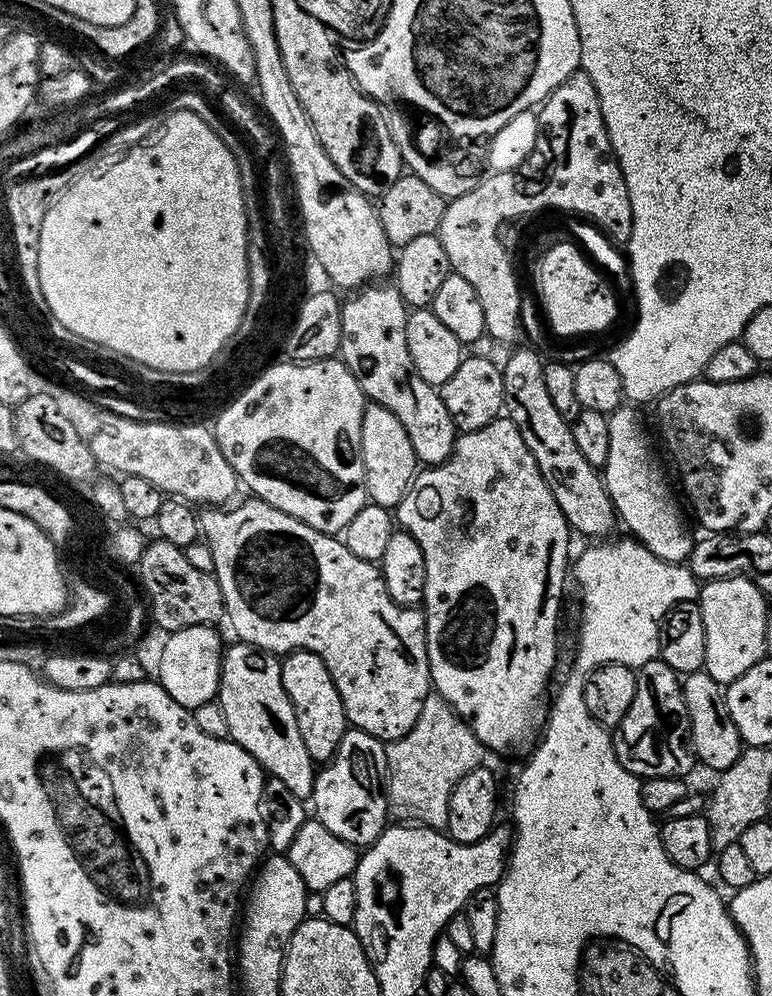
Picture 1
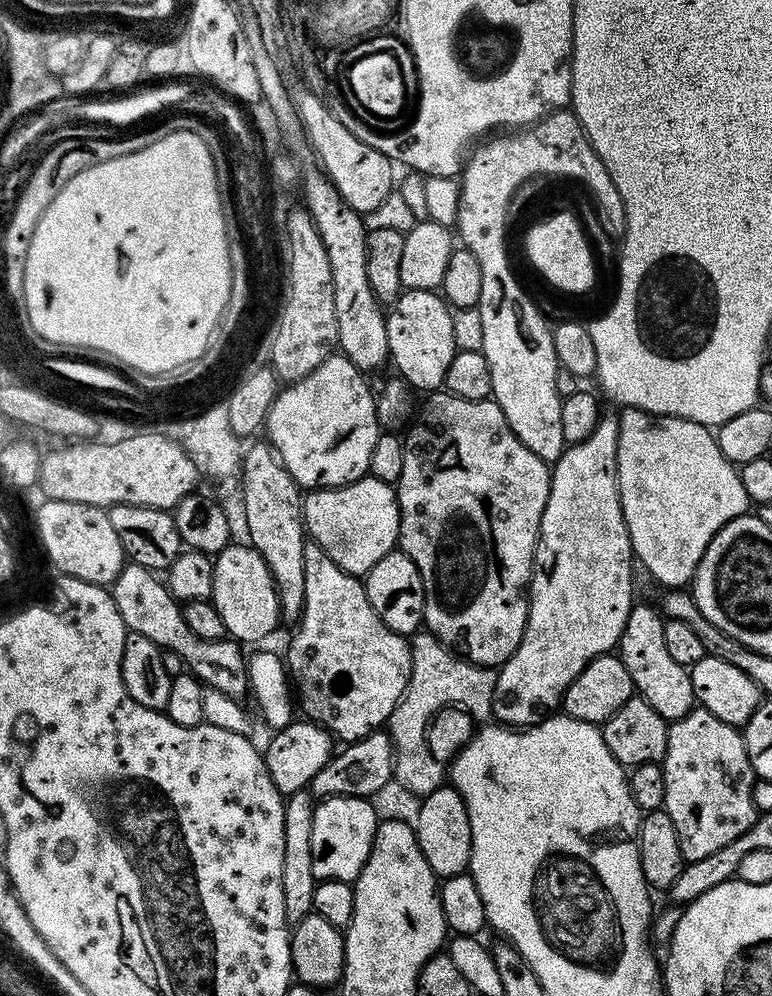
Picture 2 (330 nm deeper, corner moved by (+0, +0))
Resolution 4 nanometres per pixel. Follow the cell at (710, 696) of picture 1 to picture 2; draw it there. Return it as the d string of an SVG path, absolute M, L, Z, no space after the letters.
M637 603L628 615L626 626L620 635L618 655L620 661L630 670L632 687L662 718L669 722L680 720L697 707L692 673L684 668L666 650L662 626L665 617L655 607Z

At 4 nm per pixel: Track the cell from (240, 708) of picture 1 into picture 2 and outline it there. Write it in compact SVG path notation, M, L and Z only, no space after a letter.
M128 562L111 583L112 600L118 606L118 614L122 614L124 627L129 632L137 632L150 638L150 642L154 642L164 652L178 654L178 658L184 660L185 669L209 689L233 698L247 697L250 692L248 670L245 653L240 653L241 645L231 638L198 638L198 634L194 634L194 630L186 626L181 605L169 592L167 583L156 576L159 575L146 566Z

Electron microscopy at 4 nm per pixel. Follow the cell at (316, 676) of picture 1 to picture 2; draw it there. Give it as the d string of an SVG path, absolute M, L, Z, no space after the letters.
M267 442L247 445L238 479L240 488L244 491L247 543L255 548L258 554L262 554L262 558L268 563L268 569L276 583L281 621L285 625L295 625L304 612L306 598L306 529L302 489L285 470L276 449Z

